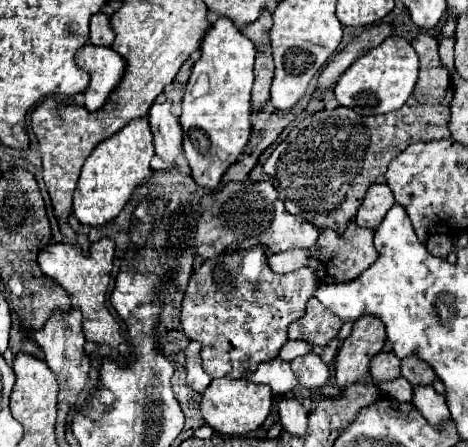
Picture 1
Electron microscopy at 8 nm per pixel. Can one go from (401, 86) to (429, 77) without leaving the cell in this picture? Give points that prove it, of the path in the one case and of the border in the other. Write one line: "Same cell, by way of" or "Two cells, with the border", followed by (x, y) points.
Two cells, with the border (374, 115), (387, 114), (394, 110), (399, 110), (412, 95), (419, 78), (419, 58), (411, 42)

